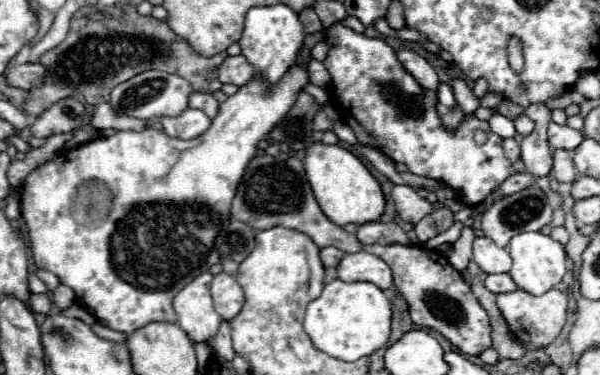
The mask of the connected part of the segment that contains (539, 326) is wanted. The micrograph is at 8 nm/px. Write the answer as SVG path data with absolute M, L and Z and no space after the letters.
M519 289L513 293L501 293L497 295L497 305L509 323L509 329L527 345L527 347L545 347L555 341L555 337L561 333L565 325L565 313L567 313L567 297L559 289L551 289L539 297Z

